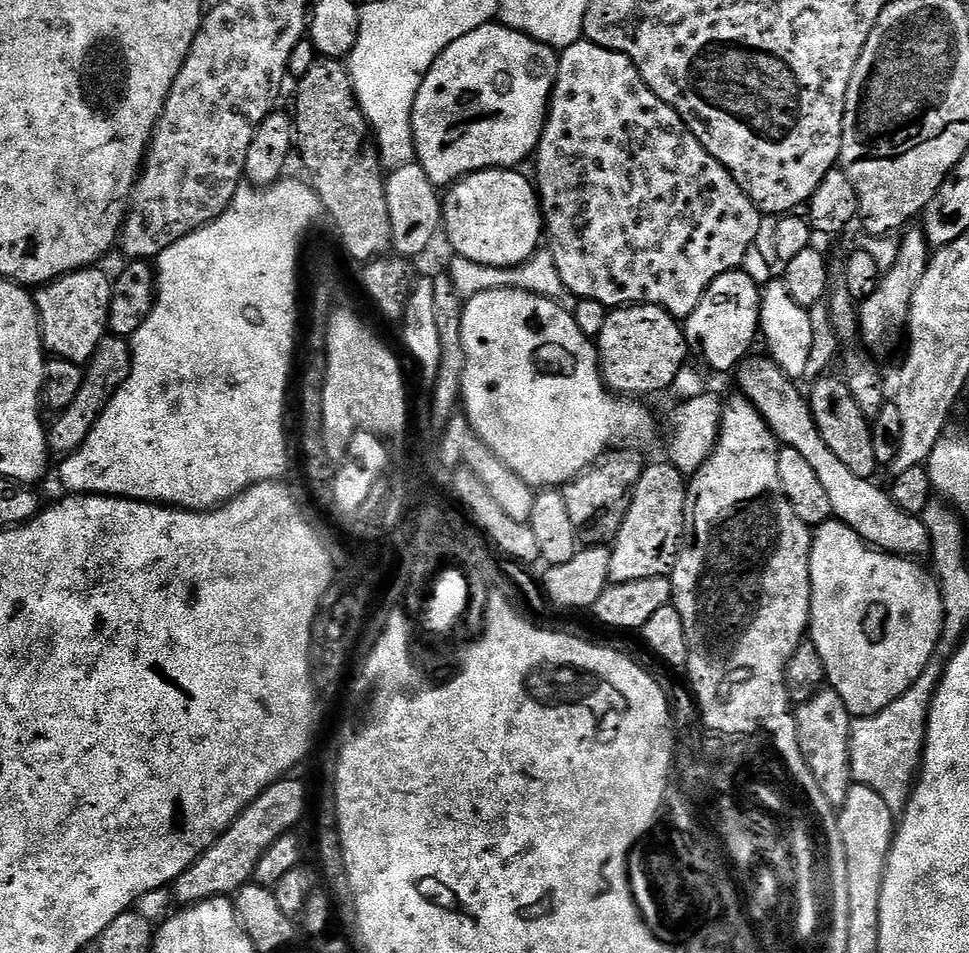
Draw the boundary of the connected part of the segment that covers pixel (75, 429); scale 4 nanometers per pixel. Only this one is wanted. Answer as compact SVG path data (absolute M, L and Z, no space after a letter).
M111 334L104 337L104 341L98 346L94 358L84 368L82 386L78 389L74 402L64 412L55 417L56 420L47 429L48 451L53 457L63 458L72 456L86 442L90 430L98 422L98 418L104 414L106 406L118 394L118 390L126 382L126 378L132 369L132 345L123 336Z

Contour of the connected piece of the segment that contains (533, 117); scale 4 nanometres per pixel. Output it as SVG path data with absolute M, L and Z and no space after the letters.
M489 22L458 38L432 65L416 95L412 111L412 137L416 143L416 160L426 170L426 178L444 190L463 180L471 172L487 168L520 166L540 145L544 122L548 118L548 101L556 85L558 56L546 44L539 44L513 28Z

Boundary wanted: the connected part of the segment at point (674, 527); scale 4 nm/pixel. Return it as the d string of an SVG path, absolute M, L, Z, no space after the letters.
M649 463L645 467L636 483L630 510L626 510L626 518L610 545L608 579L612 584L638 582L659 576L671 577L684 538L687 492L686 476L671 463Z

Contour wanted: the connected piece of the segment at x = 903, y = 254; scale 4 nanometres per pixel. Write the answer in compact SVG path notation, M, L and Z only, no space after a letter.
M909 227L898 241L898 258L895 259L894 266L881 275L878 290L870 294L870 298L859 301L858 304L860 310L859 339L864 340L863 347L869 353L877 352L880 356L886 355L891 350L892 343L899 336L901 339L908 323L908 312L912 309L912 295L914 290L918 290L918 282L922 282L922 274L926 274L930 259L930 245L924 237L923 227Z

